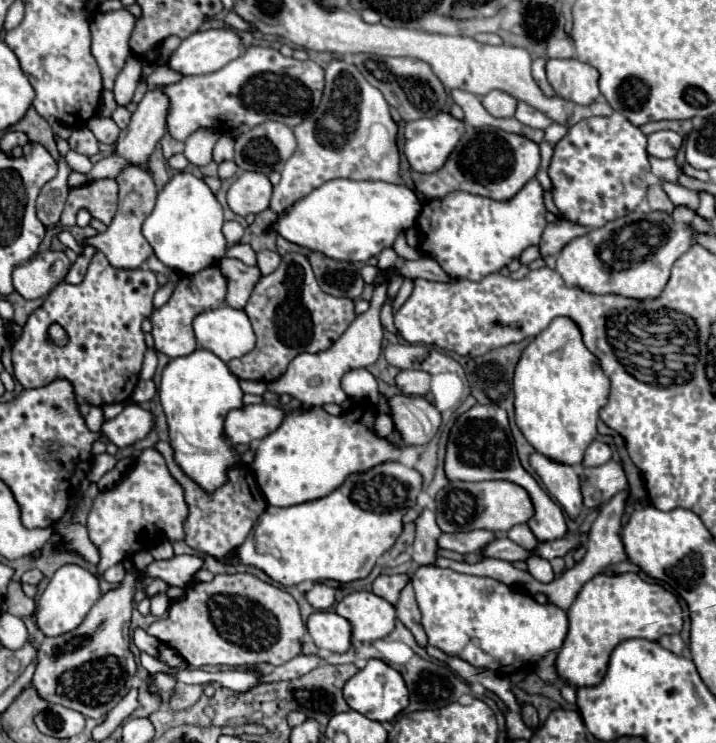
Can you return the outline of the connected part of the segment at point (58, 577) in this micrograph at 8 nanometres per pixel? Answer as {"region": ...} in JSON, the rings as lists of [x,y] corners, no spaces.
{"region":[[[77,564],[61,566],[53,574],[53,578],[49,580],[45,592],[41,594],[41,598],[37,602],[35,616],[37,616],[39,630],[45,636],[59,636],[59,634],[75,630],[83,622],[83,618],[87,616],[91,606],[99,600],[99,596],[101,596],[99,580],[89,570],[85,570],[83,566],[77,566]]]}

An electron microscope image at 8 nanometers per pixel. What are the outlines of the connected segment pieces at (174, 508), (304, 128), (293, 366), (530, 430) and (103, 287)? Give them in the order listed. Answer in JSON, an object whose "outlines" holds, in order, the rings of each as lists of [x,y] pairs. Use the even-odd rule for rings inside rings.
{"outlines":[[[[147,448],[135,460],[131,472],[111,490],[97,494],[93,510],[87,518],[87,530],[93,544],[101,552],[99,572],[105,572],[109,566],[115,566],[119,560],[125,560],[133,552],[153,546],[157,538],[167,538],[171,544],[185,540],[185,520],[189,516],[189,506],[185,502],[185,492],[181,484],[167,470],[165,458],[159,450]]],[[[331,60],[325,66],[325,90],[319,108],[303,120],[299,126],[293,128],[297,138],[297,150],[287,160],[285,168],[281,170],[281,182],[273,190],[271,208],[279,214],[295,200],[307,196],[311,190],[319,188],[323,182],[333,178],[349,178],[349,180],[383,180],[391,184],[403,184],[399,174],[399,148],[397,148],[397,124],[389,114],[389,104],[383,94],[373,88],[363,74],[357,70],[355,64],[345,60]]],[[[383,280],[373,286],[371,308],[365,314],[359,314],[353,320],[353,324],[345,330],[345,334],[339,340],[335,340],[335,344],[331,348],[321,350],[317,354],[305,352],[305,354],[295,356],[291,360],[291,364],[287,366],[287,370],[277,380],[267,384],[267,390],[275,392],[275,394],[289,394],[289,396],[297,398],[301,404],[329,404],[329,402],[341,404],[347,398],[347,394],[339,386],[341,376],[353,368],[365,368],[379,358],[381,338],[383,338],[379,310],[383,306],[383,302],[387,300],[387,286],[389,286],[389,280]]],[[[555,318],[541,334],[537,334],[529,342],[529,346],[521,354],[521,360],[517,362],[515,378],[513,378],[515,422],[537,452],[557,462],[581,464],[587,446],[597,436],[599,410],[609,400],[609,388],[611,388],[611,380],[603,372],[599,358],[583,344],[581,328],[571,318]]],[[[95,252],[81,284],[69,284],[63,280],[49,292],[43,306],[39,306],[29,316],[27,324],[23,326],[23,334],[15,342],[11,352],[13,374],[17,382],[23,388],[37,388],[37,386],[49,384],[55,378],[67,378],[75,388],[75,398],[79,404],[89,402],[93,406],[103,406],[103,404],[129,400],[139,380],[143,354],[147,350],[143,332],[141,332],[141,322],[149,318],[153,310],[153,294],[157,292],[157,288],[159,288],[157,278],[149,268],[135,268],[135,270],[115,268],[107,262],[103,252]],[[51,324],[59,324],[67,332],[67,338],[69,338],[67,344],[63,346],[51,344],[47,334]]]]}

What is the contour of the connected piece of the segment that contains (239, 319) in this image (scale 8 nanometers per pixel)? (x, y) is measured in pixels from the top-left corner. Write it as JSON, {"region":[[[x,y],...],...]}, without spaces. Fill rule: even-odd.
{"region":[[[221,306],[215,310],[207,310],[201,312],[195,320],[193,320],[193,330],[195,330],[195,338],[197,338],[197,346],[211,350],[213,354],[217,354],[223,362],[229,362],[233,358],[245,356],[247,352],[251,352],[255,348],[255,334],[251,328],[251,322],[247,318],[247,314],[243,310],[235,312],[233,308]]]}

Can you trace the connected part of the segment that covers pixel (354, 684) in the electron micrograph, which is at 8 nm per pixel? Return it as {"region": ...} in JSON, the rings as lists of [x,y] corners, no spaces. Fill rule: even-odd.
{"region":[[[377,658],[369,660],[363,670],[359,670],[353,678],[349,678],[345,682],[343,696],[345,696],[345,702],[349,704],[349,708],[353,708],[355,712],[361,712],[363,716],[377,720],[377,722],[393,720],[409,704],[409,692],[407,692],[407,686],[401,678],[401,674]]]}

